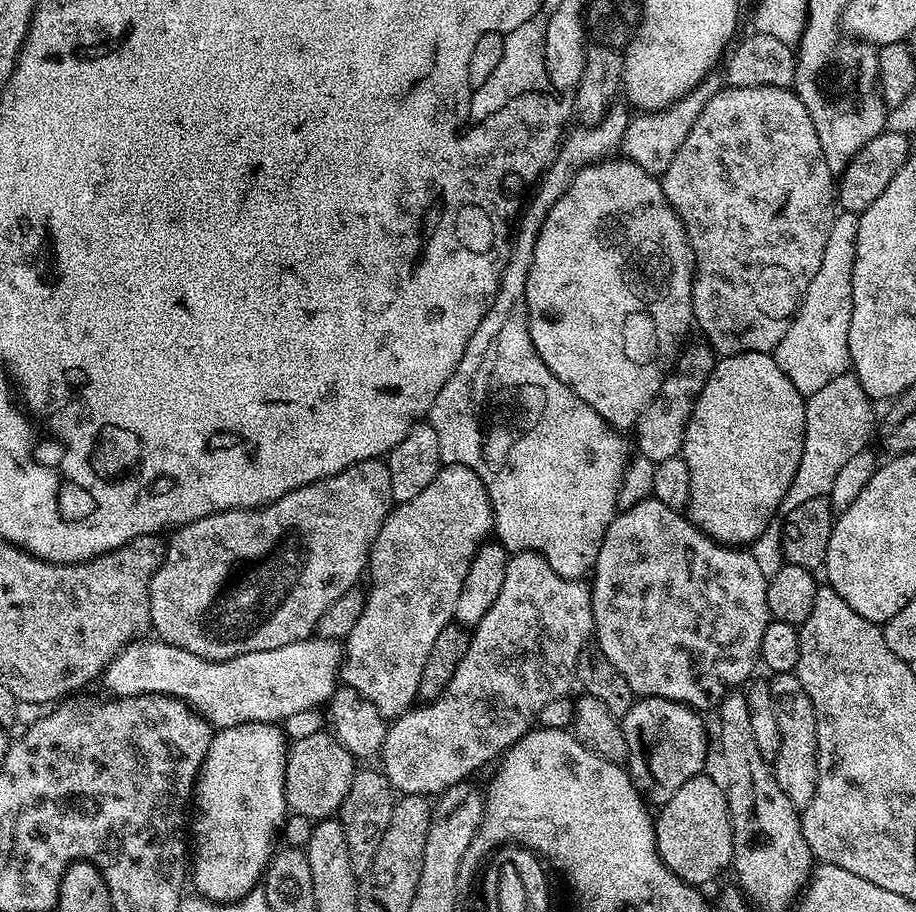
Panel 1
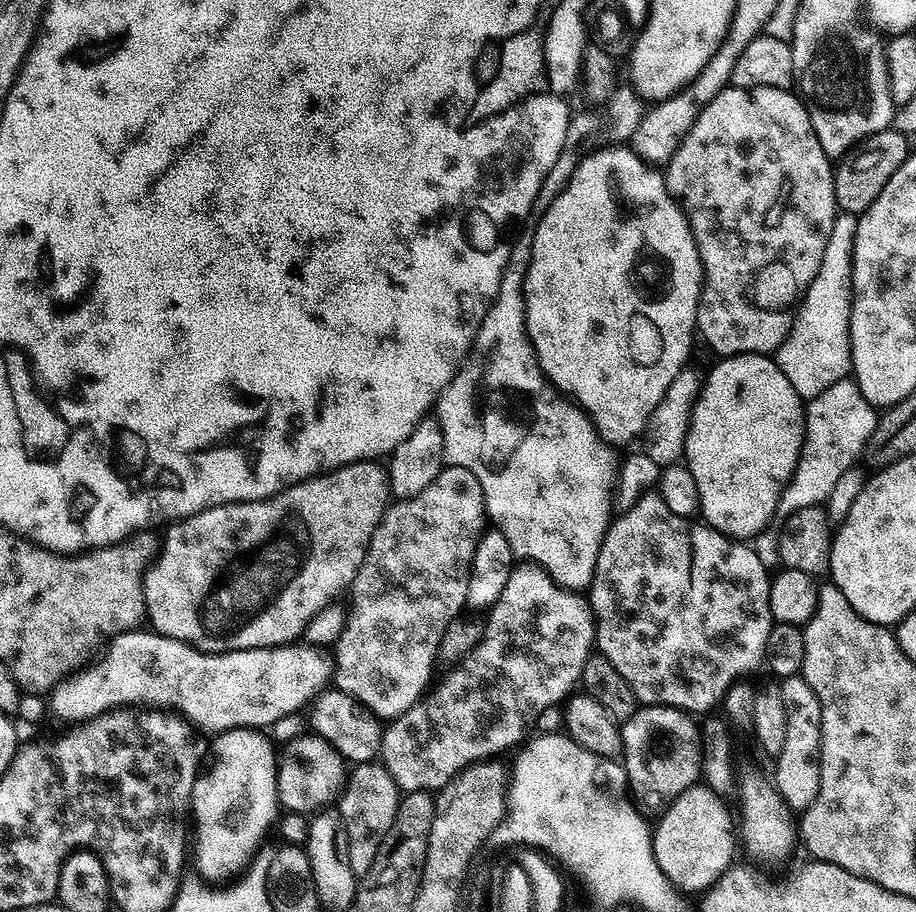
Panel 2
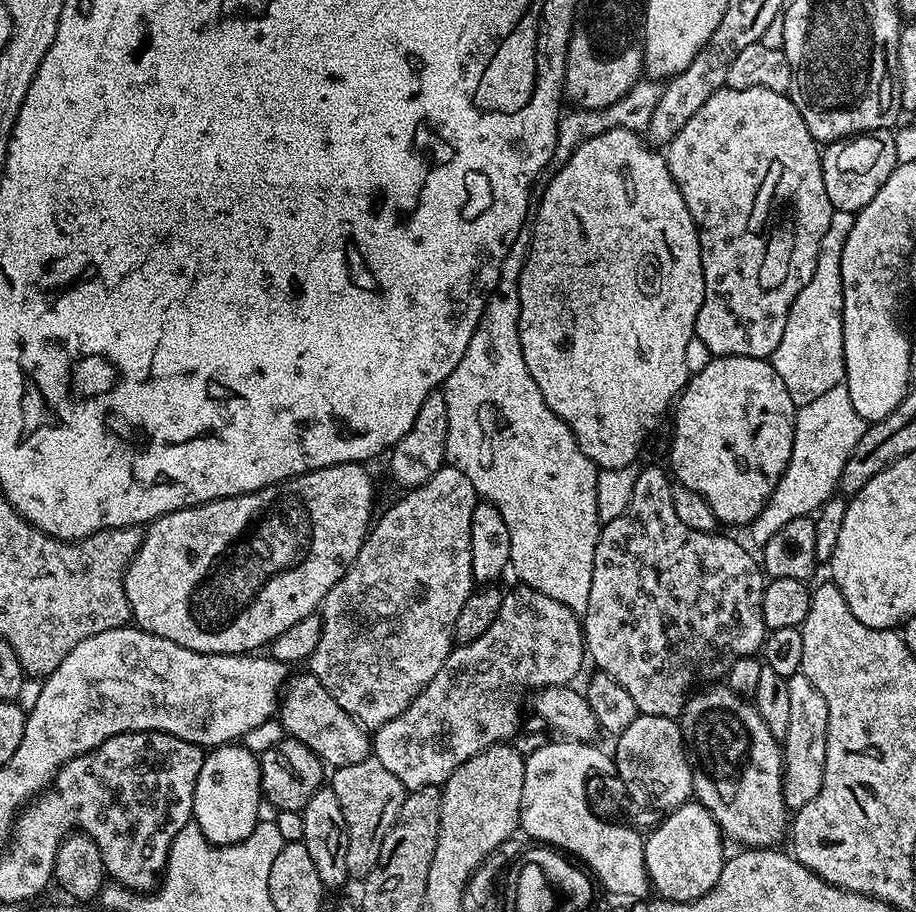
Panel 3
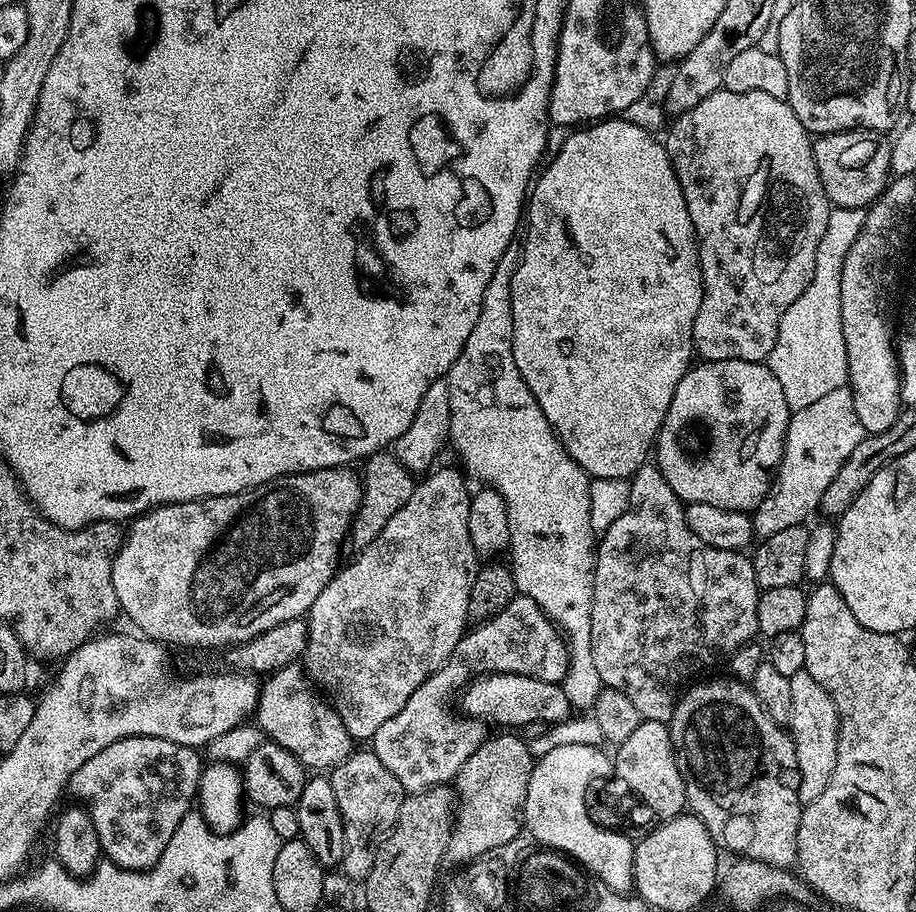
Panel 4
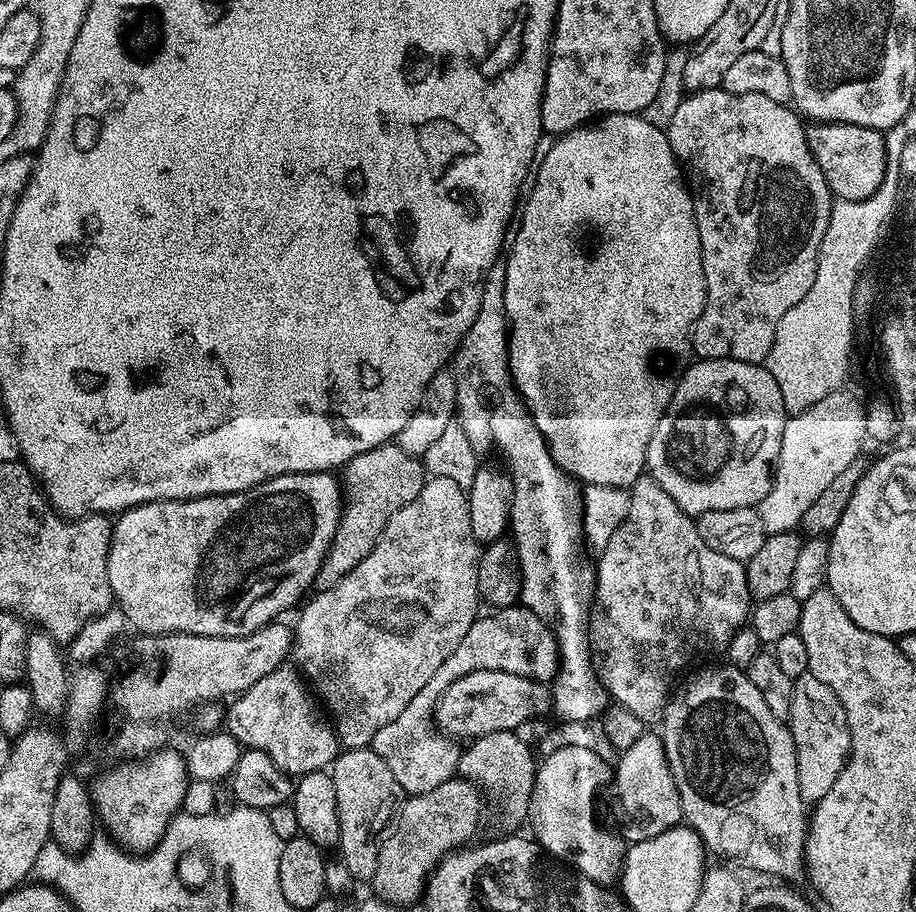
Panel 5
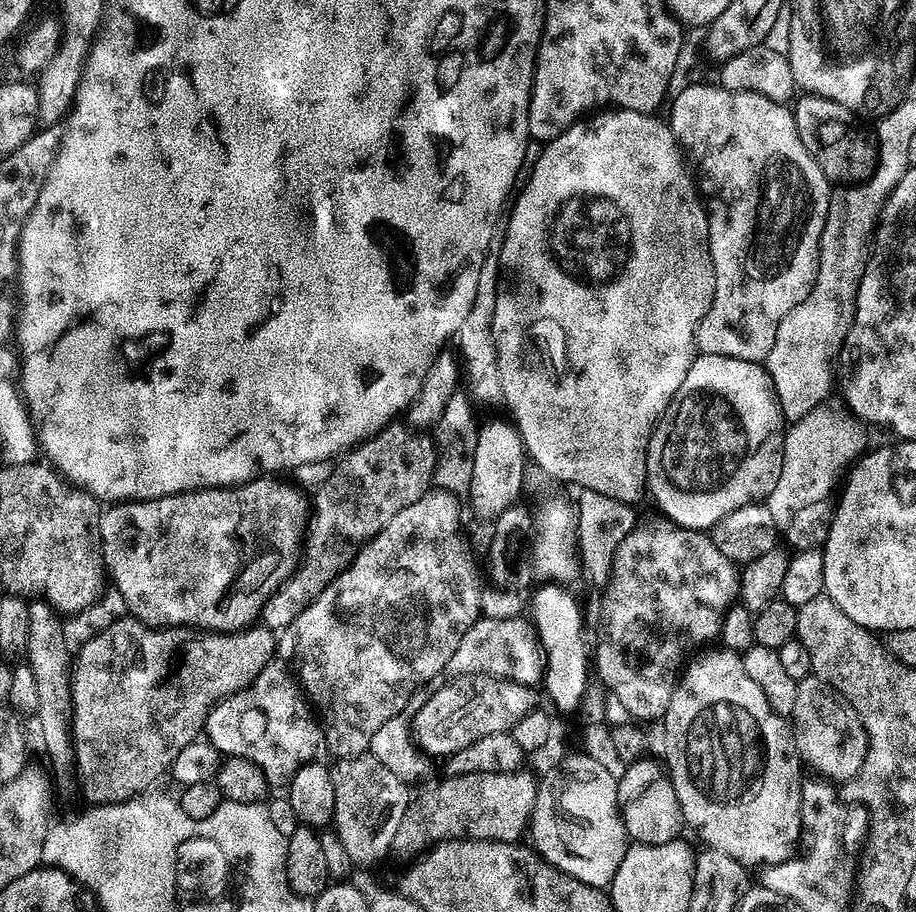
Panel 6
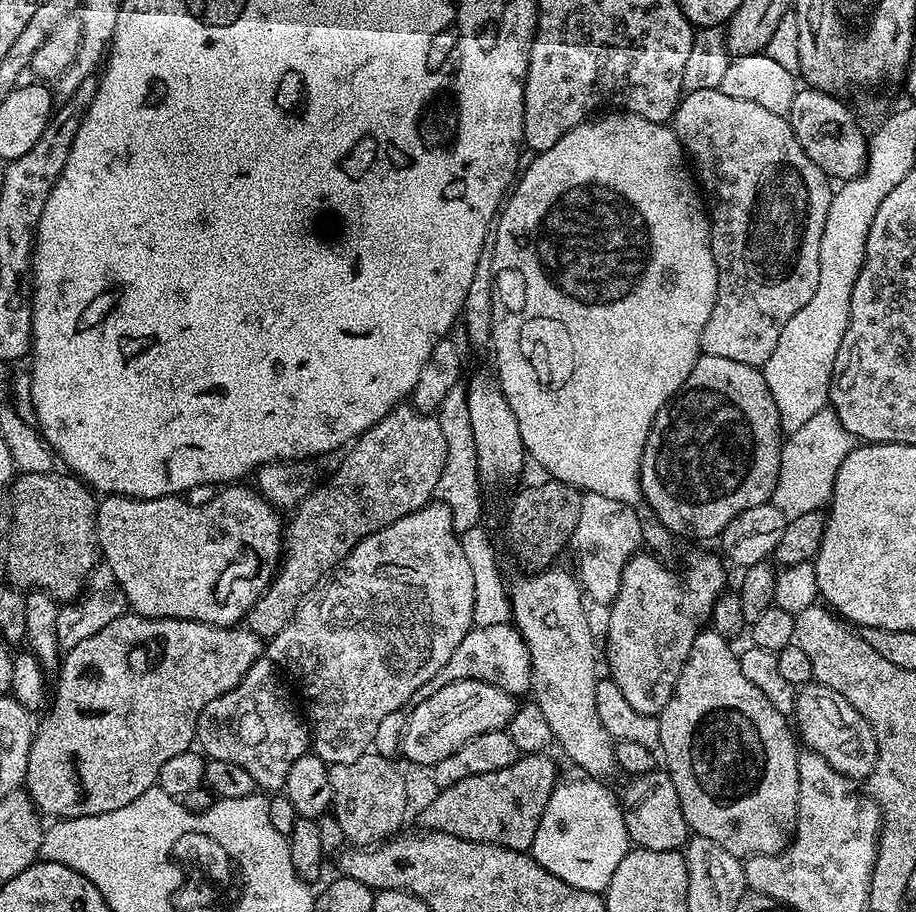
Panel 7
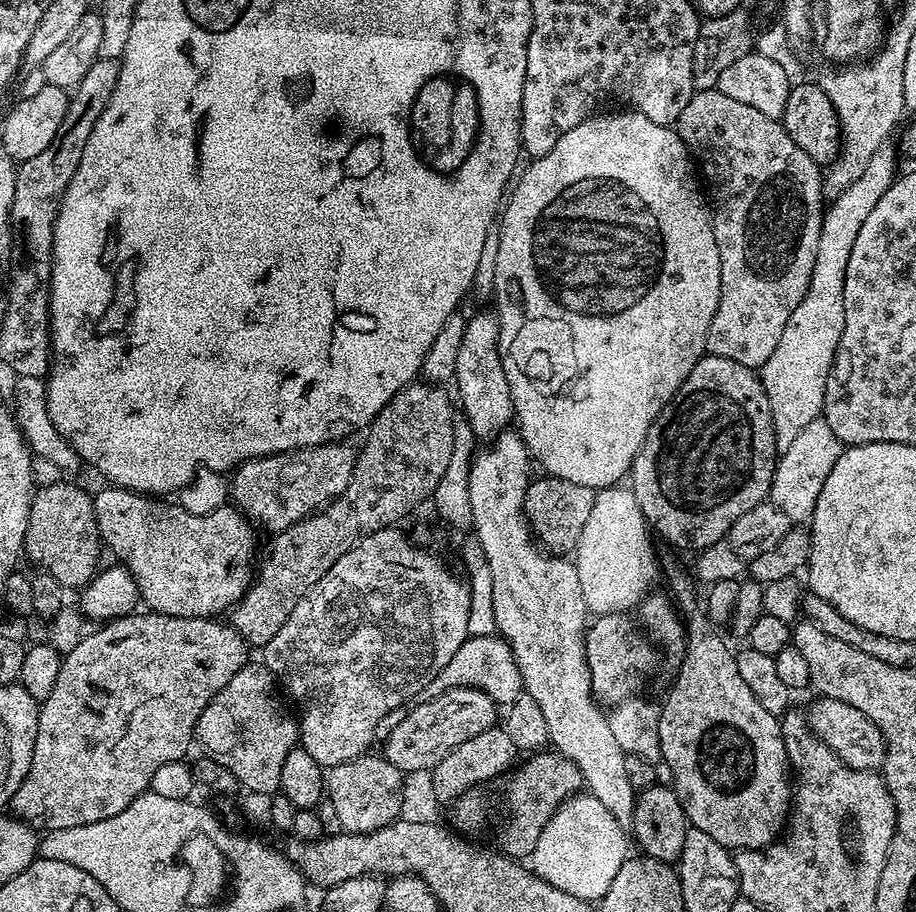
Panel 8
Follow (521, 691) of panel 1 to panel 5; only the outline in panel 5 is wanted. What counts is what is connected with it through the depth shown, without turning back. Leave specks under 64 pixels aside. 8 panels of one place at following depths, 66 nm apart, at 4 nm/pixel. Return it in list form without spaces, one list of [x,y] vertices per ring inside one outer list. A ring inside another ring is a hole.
[[[513,606],[488,615],[492,616],[481,615],[472,623],[470,630],[466,630],[466,638],[458,642],[458,650],[454,650],[454,654],[450,654],[450,658],[438,666],[430,682],[426,682],[426,686],[422,686],[422,690],[410,698],[406,710],[402,710],[394,722],[386,722],[386,726],[374,734],[370,745],[372,751],[382,758],[382,762],[386,762],[386,766],[390,766],[394,778],[398,778],[398,786],[402,786],[408,796],[434,790],[434,786],[442,786],[442,782],[457,775],[461,745],[456,745],[459,743],[455,739],[434,731],[436,704],[440,701],[440,695],[454,681],[478,670],[502,670],[506,674],[548,682],[558,671],[556,637],[553,629],[538,614],[523,606]]]

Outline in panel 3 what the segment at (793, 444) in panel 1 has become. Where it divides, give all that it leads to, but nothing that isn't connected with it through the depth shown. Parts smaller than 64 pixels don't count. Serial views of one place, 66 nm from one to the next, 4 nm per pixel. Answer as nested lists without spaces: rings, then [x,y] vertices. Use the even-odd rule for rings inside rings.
[[[718,356],[709,361],[701,372],[691,373],[684,391],[675,401],[676,421],[672,424],[672,449],[668,452],[668,460],[672,463],[670,472],[679,487],[694,488],[704,496],[721,525],[747,526],[767,506],[790,462],[798,406],[790,394],[786,394],[778,370],[774,370],[767,359]]]

